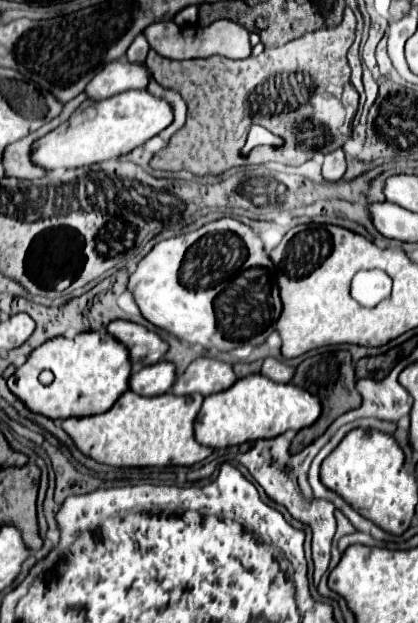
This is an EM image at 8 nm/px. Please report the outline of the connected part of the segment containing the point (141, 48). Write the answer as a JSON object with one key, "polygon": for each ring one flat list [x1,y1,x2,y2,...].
{"polygon":[[138,35,134,39,134,43,130,45,130,49,126,51,127,60,131,63,144,62,146,55,148,55,148,49,150,49,150,45,148,45,146,37,144,35]]}

